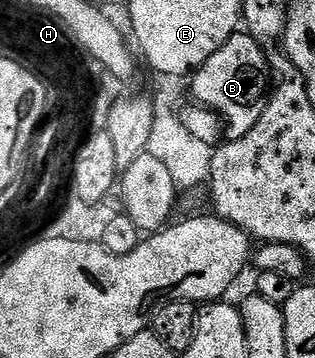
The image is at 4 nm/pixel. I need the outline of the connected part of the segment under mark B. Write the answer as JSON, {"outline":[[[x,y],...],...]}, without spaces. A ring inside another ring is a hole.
{"outline":[[[238,31],[233,34],[207,63],[203,63],[192,74],[193,97],[198,106],[213,110],[223,122],[223,133],[228,140],[234,141],[255,123],[259,123],[259,115],[263,115],[265,102],[271,93],[271,66],[262,42],[249,36],[248,32]]]}

